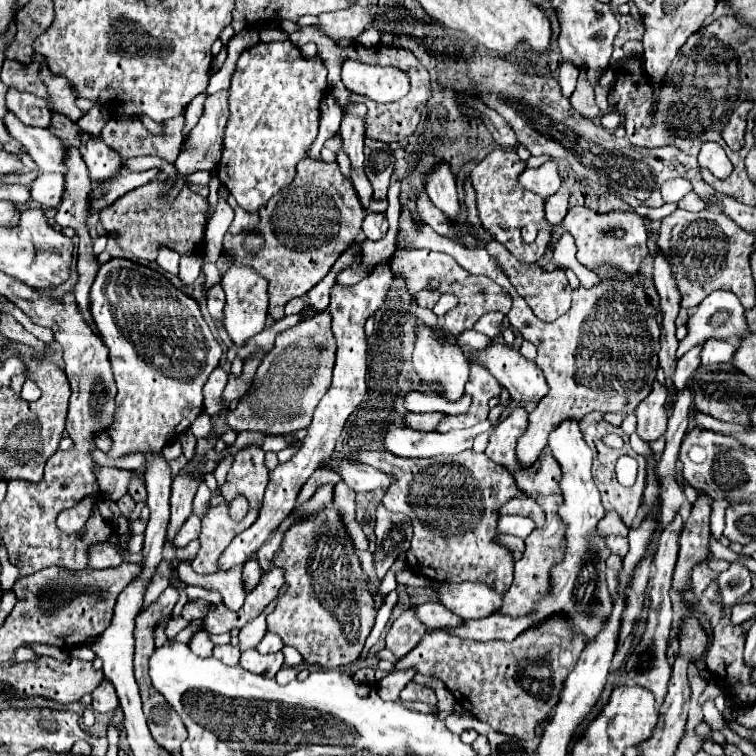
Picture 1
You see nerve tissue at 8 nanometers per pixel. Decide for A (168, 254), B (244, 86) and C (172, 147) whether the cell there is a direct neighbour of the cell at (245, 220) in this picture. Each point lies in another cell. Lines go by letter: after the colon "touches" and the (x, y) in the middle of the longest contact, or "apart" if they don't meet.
A: apart
B: touches (240, 205)
C: apart

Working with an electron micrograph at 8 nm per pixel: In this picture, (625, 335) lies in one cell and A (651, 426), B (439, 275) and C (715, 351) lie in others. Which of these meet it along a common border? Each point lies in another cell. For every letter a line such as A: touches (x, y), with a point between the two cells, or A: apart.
A: touches (644, 397)
B: touches (511, 302)
C: apart

